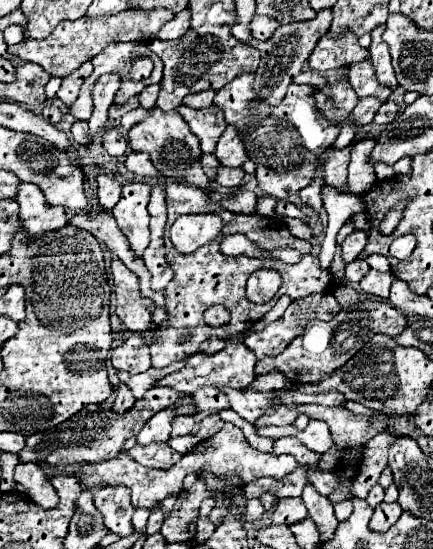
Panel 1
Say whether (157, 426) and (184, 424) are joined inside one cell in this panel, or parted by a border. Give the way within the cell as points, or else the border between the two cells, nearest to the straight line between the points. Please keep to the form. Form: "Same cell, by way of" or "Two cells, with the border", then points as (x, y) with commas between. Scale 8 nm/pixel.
Two cells, with the border (171, 438), (171, 424), (172, 419), (174, 419), (175, 416)

